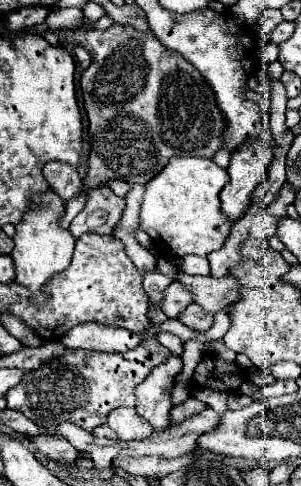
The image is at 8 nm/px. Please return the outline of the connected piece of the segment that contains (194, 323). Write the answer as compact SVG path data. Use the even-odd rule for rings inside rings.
M191 304L191 308L187 308L187 310L179 316L179 320L181 320L183 324L187 324L187 326L189 326L191 330L195 330L195 332L207 332L207 330L213 326L213 322L215 322L215 314L203 310L199 304Z

